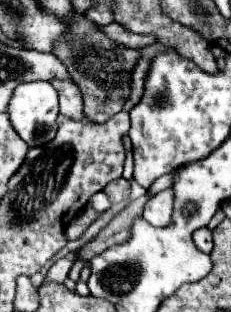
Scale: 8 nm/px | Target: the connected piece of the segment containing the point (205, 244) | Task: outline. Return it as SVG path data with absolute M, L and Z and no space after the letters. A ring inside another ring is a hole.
M204 227L204 229L198 229L198 231L194 233L194 243L196 243L196 247L198 247L200 251L204 251L204 253L210 253L210 251L212 251L212 247L214 247L210 229L208 229L208 227Z

